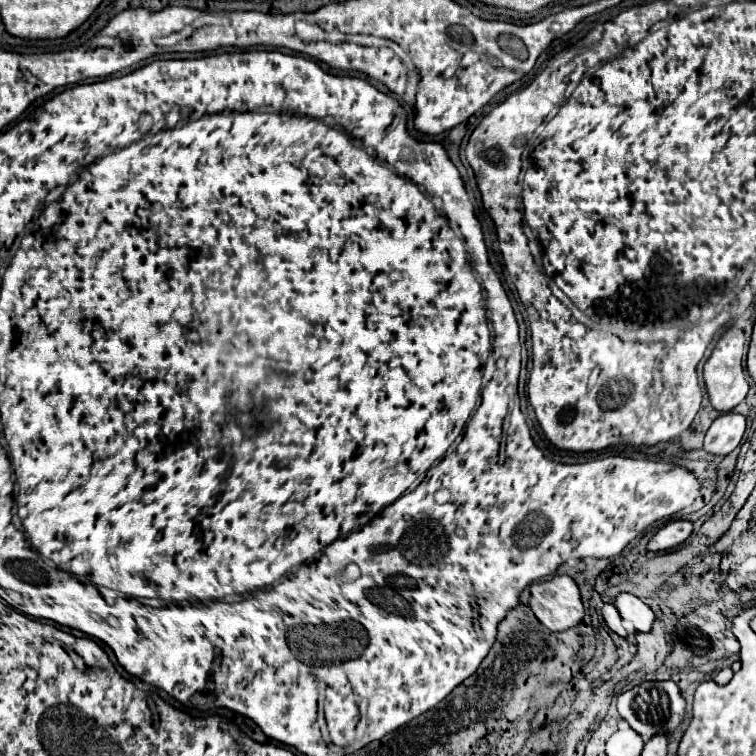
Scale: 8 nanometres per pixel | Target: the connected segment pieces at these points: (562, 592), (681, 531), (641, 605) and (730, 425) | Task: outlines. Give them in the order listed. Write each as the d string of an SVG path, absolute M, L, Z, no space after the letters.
M555 576L533 584L529 606L533 606L537 620L553 632L569 630L585 616L579 588L569 576Z
M675 520L663 526L647 544L651 552L667 552L681 546L693 532L693 524L689 520Z
M619 594L617 600L615 600L615 606L619 610L619 614L625 618L625 620L631 620L635 624L635 628L639 632L649 632L653 628L653 622L655 622L655 612L637 596L633 594Z
M737 412L721 414L705 434L705 450L717 456L731 454L741 444L745 428L747 428L745 416Z

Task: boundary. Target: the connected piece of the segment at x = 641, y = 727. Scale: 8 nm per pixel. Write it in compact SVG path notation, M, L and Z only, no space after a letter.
M641 682L617 698L617 710L629 726L639 732L645 740L657 734L673 734L685 718L685 700L675 682Z

